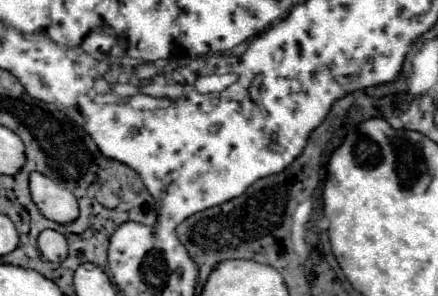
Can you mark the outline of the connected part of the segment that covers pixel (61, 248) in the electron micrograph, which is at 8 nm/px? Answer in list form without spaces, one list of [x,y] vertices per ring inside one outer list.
[[[44,229],[38,235],[38,247],[40,247],[44,259],[52,261],[52,263],[60,263],[68,255],[66,239],[58,231],[52,231],[52,229]]]

